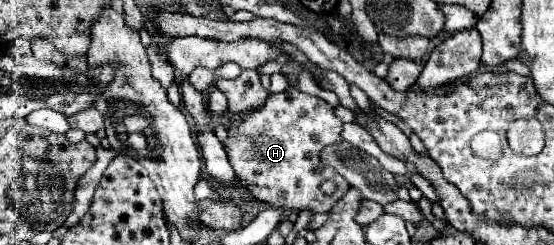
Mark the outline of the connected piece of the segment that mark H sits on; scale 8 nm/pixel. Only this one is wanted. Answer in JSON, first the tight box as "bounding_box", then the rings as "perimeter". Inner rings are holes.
{"bounding_box":[228,87,350,213],"perimeter":[[[294,87],[286,93],[270,93],[262,109],[250,111],[240,125],[230,123],[228,131],[228,159],[236,171],[236,177],[242,179],[248,191],[272,207],[294,209],[294,211],[314,211],[326,213],[342,197],[350,185],[348,181],[334,171],[332,167],[320,169],[320,151],[326,145],[340,143],[342,121],[334,115],[334,109],[314,97],[296,91]],[[332,181],[336,191],[324,195],[320,185]]]}

